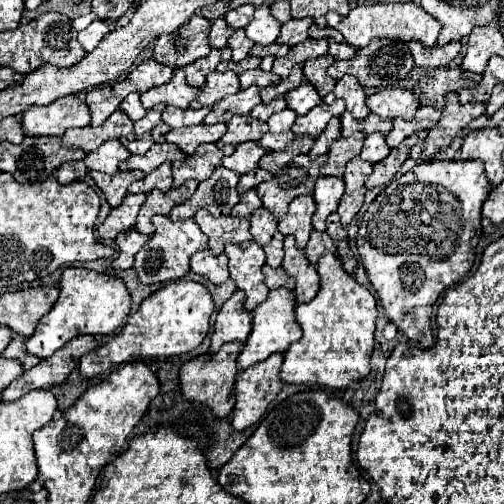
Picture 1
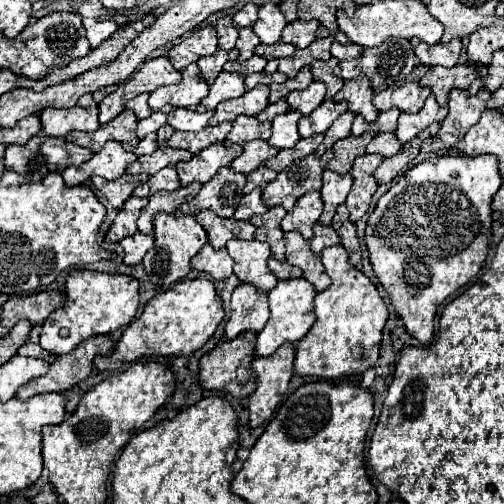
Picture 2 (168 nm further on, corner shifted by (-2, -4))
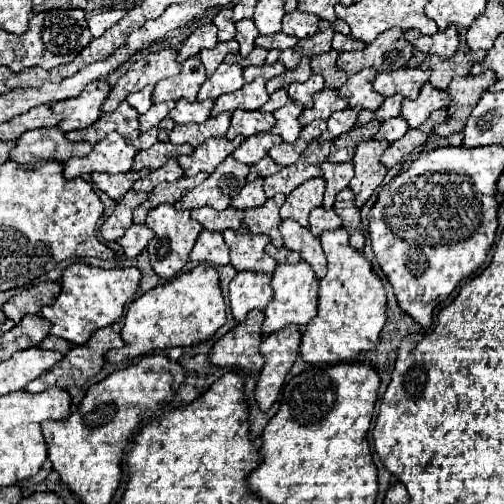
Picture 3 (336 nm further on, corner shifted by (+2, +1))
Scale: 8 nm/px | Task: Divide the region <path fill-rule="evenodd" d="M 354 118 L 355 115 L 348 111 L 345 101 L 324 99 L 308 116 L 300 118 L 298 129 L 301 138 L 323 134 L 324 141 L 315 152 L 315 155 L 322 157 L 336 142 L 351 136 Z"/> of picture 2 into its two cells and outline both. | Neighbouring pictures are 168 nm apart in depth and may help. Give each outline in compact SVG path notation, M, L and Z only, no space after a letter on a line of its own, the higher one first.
M326 100L313 110L308 116L301 117L298 122L298 129L301 138L308 138L316 134L325 134L333 122L347 112L347 103L345 101L335 102Z
M343 112L338 119L335 120L328 128L328 131L323 134L324 141L318 146L315 155L322 157L324 152L330 150L334 144L344 138L351 136L351 126L353 124L355 115L353 112Z

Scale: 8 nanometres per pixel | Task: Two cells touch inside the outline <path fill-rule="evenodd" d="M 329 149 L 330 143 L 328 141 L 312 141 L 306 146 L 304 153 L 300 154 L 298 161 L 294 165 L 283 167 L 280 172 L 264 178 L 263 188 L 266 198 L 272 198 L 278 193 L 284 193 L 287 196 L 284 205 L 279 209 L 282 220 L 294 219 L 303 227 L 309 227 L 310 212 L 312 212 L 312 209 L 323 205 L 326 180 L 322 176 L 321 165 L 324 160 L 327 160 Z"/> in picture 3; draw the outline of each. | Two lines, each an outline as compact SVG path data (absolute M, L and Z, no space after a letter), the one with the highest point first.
M312 141L294 165L283 167L280 172L264 178L263 188L266 198L272 198L278 193L284 193L287 196L308 179L322 176L321 165L324 160L327 160L329 149L328 141Z
M323 176L313 177L302 183L287 195L287 199L280 207L280 218L294 219L296 222L309 227L309 216L312 209L323 205L326 180Z

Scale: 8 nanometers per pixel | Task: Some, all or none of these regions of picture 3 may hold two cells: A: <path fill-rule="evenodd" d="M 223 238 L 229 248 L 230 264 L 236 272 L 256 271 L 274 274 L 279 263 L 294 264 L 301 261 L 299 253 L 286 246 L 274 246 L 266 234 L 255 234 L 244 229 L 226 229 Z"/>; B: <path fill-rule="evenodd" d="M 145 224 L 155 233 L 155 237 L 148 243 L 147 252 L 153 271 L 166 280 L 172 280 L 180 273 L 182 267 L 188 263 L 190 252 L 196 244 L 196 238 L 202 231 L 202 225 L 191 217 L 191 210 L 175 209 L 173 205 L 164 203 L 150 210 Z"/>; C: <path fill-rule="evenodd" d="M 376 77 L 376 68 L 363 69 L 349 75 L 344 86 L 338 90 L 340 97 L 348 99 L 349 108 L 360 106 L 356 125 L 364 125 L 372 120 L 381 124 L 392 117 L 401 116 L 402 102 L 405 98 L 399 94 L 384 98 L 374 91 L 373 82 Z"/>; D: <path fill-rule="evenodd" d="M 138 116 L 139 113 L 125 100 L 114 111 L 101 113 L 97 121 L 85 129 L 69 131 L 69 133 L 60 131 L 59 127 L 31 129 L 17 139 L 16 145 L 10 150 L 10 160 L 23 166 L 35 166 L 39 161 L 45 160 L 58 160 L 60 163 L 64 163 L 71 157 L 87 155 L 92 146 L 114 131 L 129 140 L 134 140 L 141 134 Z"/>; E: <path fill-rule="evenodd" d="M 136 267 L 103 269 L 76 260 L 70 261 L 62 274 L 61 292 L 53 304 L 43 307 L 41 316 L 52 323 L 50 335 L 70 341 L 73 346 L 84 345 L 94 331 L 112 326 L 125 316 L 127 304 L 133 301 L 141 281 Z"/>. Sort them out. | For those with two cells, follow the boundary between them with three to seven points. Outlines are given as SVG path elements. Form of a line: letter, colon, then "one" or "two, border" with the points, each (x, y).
A: two, border (271, 242), (264, 249), (278, 264)
B: one
C: two, border (385, 98), (374, 110), (361, 110)
D: two, border (65, 133), (70, 140), (86, 141), (91, 146)
E: one

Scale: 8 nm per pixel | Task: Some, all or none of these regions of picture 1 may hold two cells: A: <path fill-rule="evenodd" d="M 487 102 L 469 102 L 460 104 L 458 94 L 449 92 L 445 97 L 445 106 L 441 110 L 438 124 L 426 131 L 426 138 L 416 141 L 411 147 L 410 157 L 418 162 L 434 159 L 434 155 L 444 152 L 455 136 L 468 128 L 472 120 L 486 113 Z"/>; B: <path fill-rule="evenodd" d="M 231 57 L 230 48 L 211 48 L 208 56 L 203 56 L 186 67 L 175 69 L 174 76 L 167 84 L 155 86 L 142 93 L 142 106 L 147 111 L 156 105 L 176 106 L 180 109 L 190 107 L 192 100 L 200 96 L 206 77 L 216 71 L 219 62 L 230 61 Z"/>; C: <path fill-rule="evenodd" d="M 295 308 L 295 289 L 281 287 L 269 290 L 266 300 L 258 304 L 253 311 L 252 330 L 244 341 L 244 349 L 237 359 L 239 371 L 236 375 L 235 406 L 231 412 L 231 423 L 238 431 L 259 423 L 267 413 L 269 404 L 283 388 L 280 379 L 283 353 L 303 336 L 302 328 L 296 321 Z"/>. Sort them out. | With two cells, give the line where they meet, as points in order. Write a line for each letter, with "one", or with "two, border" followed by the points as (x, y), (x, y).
A: one
B: two, border (184, 67), (185, 81), (190, 85), (201, 88)
C: two, border (282, 353), (275, 351), (260, 362), (239, 371)

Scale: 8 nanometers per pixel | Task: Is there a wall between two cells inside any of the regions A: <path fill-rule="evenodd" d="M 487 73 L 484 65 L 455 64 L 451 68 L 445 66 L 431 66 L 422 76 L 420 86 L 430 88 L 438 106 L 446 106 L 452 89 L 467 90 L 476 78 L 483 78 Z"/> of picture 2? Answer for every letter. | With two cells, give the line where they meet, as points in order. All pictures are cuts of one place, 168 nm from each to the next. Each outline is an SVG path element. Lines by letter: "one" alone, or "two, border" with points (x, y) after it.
A: one

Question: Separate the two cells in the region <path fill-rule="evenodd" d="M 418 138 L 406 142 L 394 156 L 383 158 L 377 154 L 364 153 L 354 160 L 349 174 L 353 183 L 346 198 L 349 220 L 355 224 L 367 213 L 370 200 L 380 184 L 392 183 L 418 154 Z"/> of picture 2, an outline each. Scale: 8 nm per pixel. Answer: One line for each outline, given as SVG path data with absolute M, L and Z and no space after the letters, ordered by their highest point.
M416 138L412 142L406 142L394 156L384 158L382 164L374 172L377 185L390 184L397 179L407 169L412 160L417 157L418 146L420 146L420 142Z
M364 153L354 160L349 172L353 183L345 203L352 224L362 219L369 209L370 200L379 187L374 178L374 172L382 161L384 161L382 156L369 153Z

